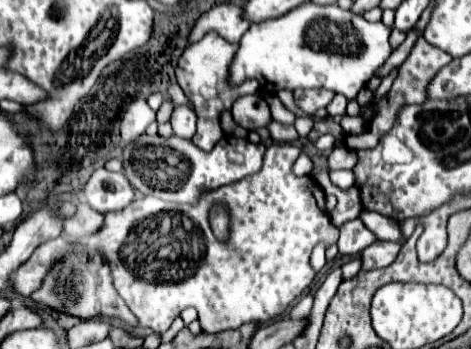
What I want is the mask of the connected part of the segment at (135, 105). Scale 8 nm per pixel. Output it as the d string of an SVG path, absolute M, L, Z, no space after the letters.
M146 100L132 102L122 118L122 124L120 124L122 142L132 144L134 140L138 140L154 120L156 120L156 112L150 110Z

